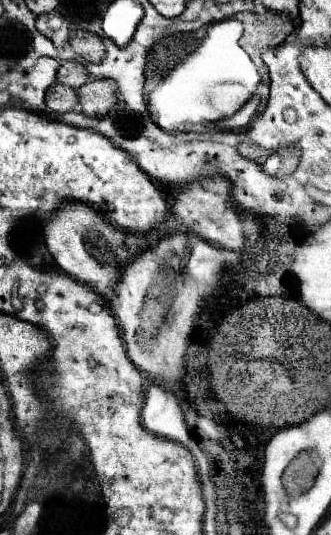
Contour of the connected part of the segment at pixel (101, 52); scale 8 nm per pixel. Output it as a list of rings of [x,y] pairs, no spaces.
[[[77,31],[69,43],[73,51],[89,63],[99,63],[105,57],[105,47],[103,47],[101,37],[91,31]]]

